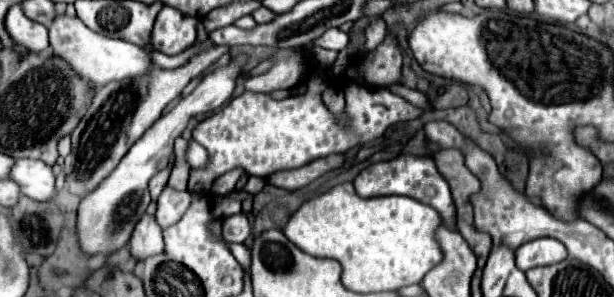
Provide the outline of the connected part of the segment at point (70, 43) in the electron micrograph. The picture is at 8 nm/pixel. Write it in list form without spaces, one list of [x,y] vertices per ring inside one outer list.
[[[58,16],[58,20],[52,22],[48,32],[50,32],[50,48],[54,50],[54,54],[60,54],[94,88],[106,86],[114,80],[138,78],[142,74],[150,72],[150,68],[152,68],[152,58],[150,58],[148,50],[144,50],[136,44],[130,44],[126,40],[96,34],[80,18]]]

